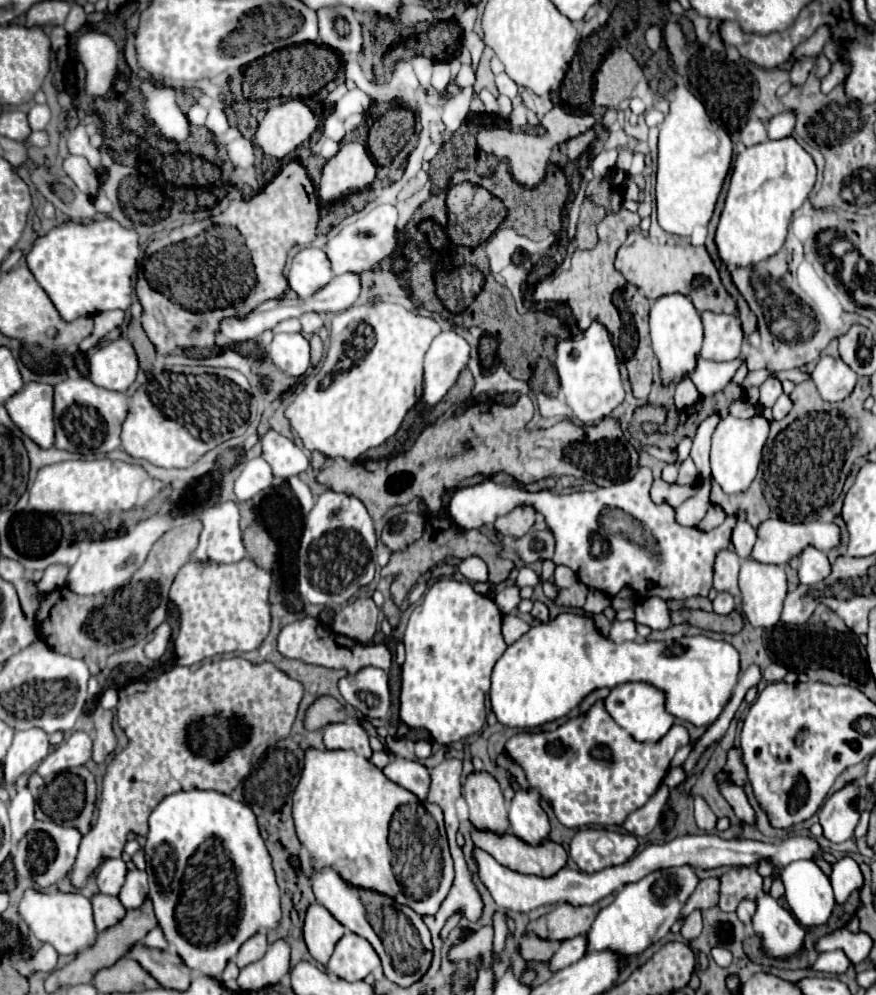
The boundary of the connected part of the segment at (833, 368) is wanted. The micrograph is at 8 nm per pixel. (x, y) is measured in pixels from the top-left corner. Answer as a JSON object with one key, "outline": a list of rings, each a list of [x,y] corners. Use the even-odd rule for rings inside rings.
{"outline":[[[821,356],[813,372],[807,372],[805,378],[811,378],[823,400],[829,402],[837,402],[849,396],[857,382],[857,374],[841,358],[833,356]]]}

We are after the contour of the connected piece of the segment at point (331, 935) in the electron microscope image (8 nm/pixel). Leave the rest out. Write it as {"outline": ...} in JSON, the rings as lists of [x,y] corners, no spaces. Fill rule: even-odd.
{"outline":[[[311,904],[305,914],[305,926],[303,926],[303,940],[309,948],[309,954],[319,962],[327,964],[335,944],[345,934],[345,928],[329,914],[327,908],[321,904]]]}

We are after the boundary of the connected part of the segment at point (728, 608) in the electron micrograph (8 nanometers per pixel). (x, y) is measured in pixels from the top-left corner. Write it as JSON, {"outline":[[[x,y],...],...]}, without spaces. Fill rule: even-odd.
{"outline":[[[719,592],[713,600],[713,610],[717,614],[729,614],[735,610],[735,598],[729,592]]]}

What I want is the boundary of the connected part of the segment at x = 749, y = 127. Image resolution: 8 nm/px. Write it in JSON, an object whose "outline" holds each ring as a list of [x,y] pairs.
{"outline":[[[749,118],[749,122],[745,124],[745,128],[741,130],[741,140],[745,146],[753,146],[759,142],[767,140],[767,130],[765,124],[759,118]]]}

